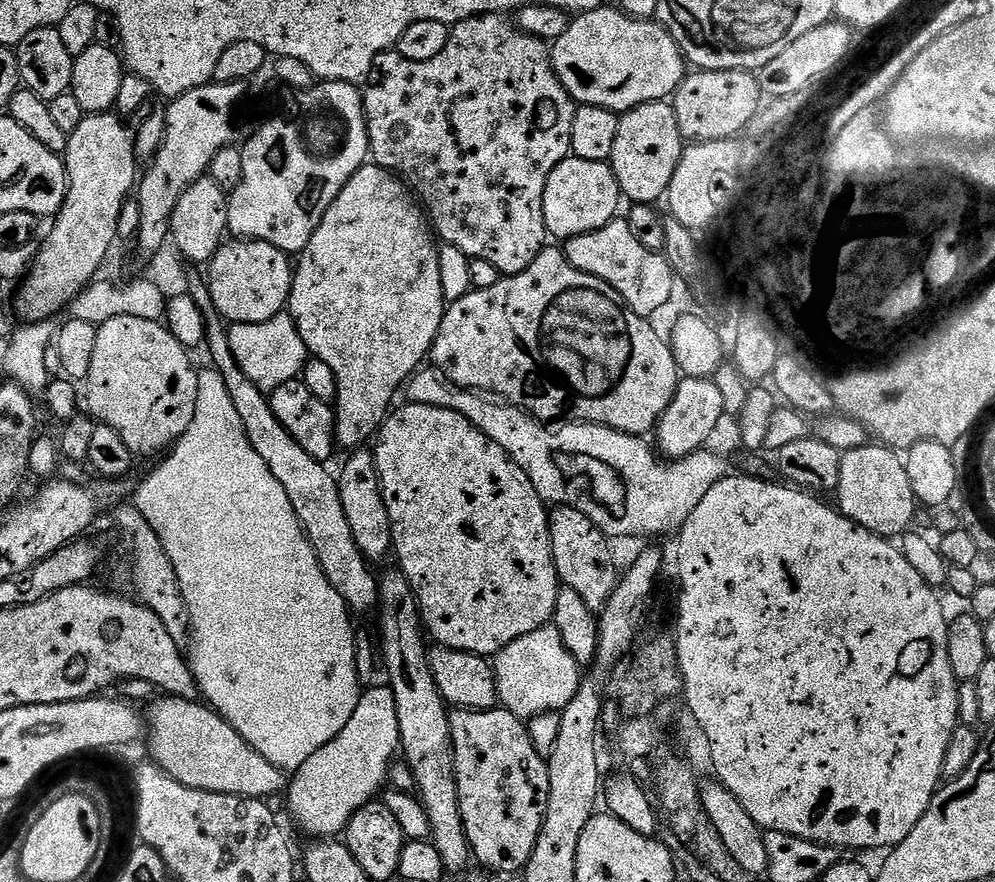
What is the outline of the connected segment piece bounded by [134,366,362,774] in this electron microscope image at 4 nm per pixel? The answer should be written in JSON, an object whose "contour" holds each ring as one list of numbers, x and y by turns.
{"contour":[[211,366,205,368,205,372,203,369,196,374,198,402,194,410,194,422,190,422,186,434,182,434,172,445,163,457,165,460,137,486,134,503,161,539,166,554,174,564,182,598,185,599,186,610,189,612,190,645,192,644,190,667,200,687,201,697,213,712,217,712,230,726,234,726,239,736,251,748,258,750,258,754,262,754,266,762,270,762,285,774,291,774,300,769,302,762,306,762,306,758,310,758,314,750,326,746,326,742,335,738,338,730,342,730,342,726,350,722,350,714,354,714,354,706,358,706,360,701,362,685,356,665,356,632,354,627,352,628,353,617,342,594,338,594,338,590,330,586,318,562,318,554,314,554,314,546,310,546,308,535,298,522,298,514,294,514,294,506,290,506,290,497,286,495,286,490,282,490,282,482,278,482,278,478,270,474,270,466,266,466,266,462,262,462,262,457,258,455,258,450,250,446,250,438,246,438,246,426,242,426,242,417,234,407,234,398,230,398,230,390,226,390,226,382,222,382,222,374,218,374]]}

